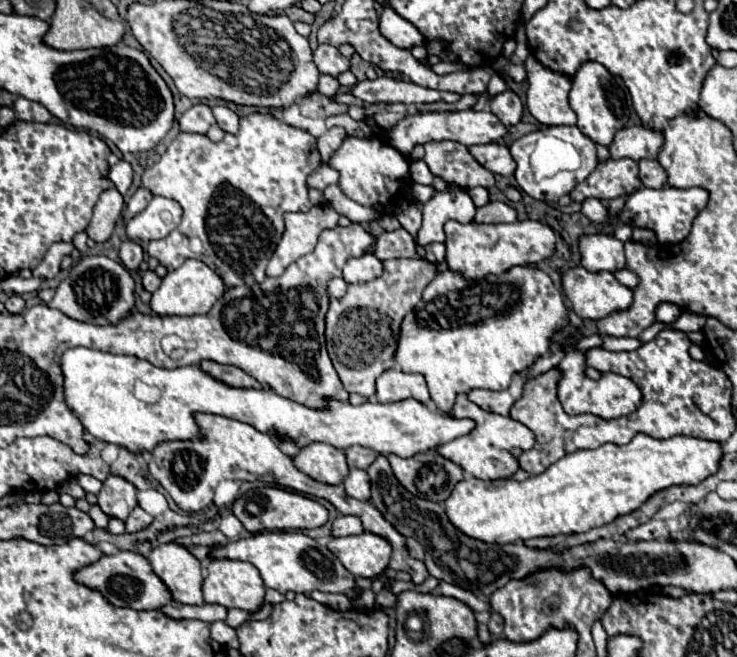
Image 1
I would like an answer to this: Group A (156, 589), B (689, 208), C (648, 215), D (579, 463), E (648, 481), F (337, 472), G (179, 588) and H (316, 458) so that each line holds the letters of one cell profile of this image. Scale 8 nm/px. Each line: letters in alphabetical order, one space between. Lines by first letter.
A
B C
D E
F H
G

